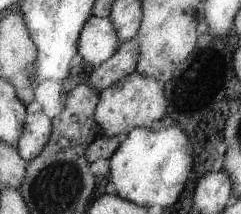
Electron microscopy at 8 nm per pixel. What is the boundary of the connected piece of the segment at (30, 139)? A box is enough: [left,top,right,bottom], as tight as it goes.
[16,100,54,164]

